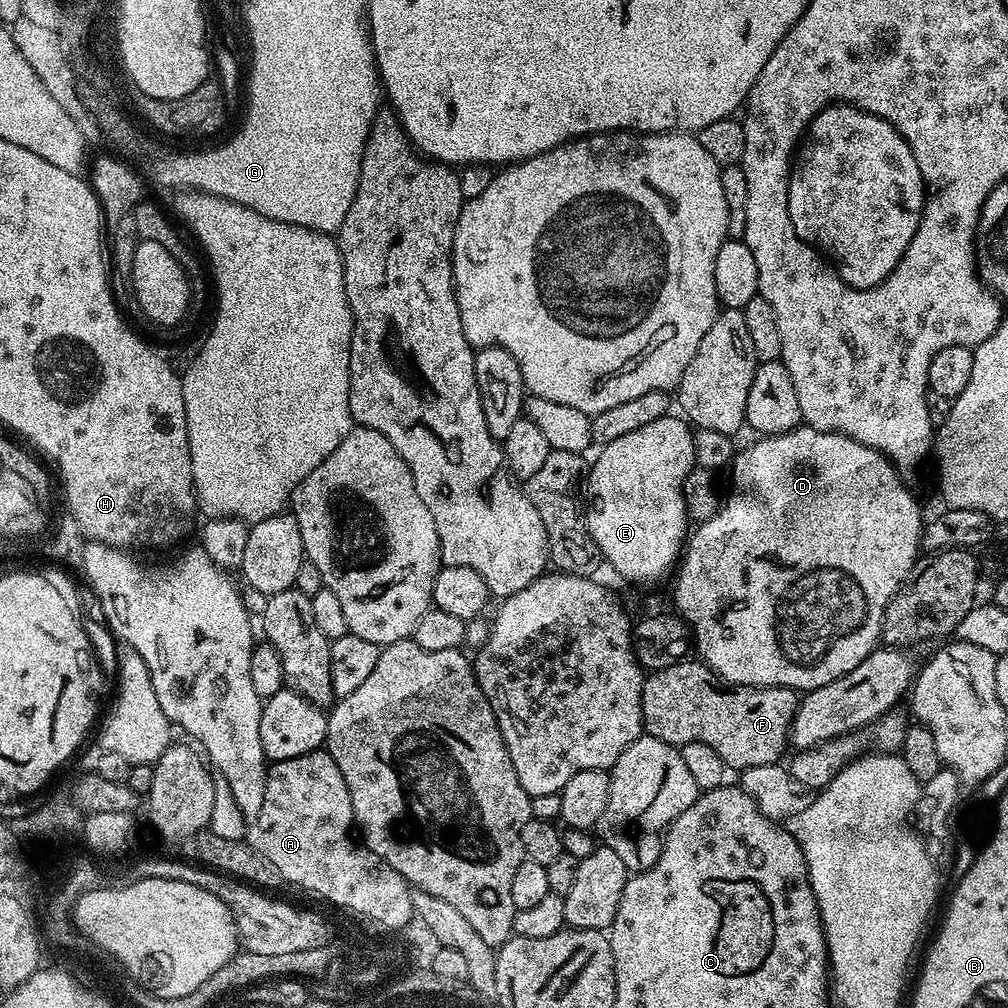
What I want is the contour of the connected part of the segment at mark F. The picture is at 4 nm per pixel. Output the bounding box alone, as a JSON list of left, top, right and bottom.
[642,658,798,769]

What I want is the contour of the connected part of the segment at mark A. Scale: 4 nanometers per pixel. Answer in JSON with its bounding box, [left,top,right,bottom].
[250,750,414,930]

